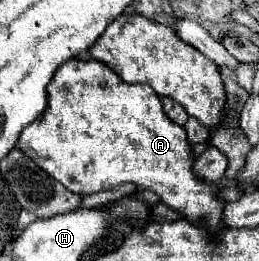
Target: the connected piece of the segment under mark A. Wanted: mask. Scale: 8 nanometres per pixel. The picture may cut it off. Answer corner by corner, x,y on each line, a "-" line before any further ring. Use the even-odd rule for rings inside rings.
72,58
56,70
48,96
50,100
46,110
36,122
26,126
18,138
18,148
46,174
62,182
62,186
78,196
90,196
130,182
142,190
152,190
162,204
178,210
184,220
202,226
210,238
216,238
222,230
226,230
226,226
222,226
222,206
226,206
226,202
218,196
220,186
194,174
196,156
190,142
186,142
186,130
166,118
162,102
154,90
150,90
150,86
126,84
122,78
118,78
118,74
98,60

